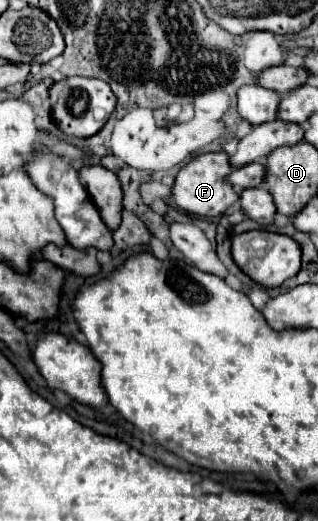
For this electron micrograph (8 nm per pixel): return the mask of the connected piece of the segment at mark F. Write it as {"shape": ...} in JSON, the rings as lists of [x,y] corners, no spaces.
{"shape":[[[224,151],[220,153],[202,153],[192,157],[176,175],[176,181],[172,185],[172,201],[194,215],[206,215],[206,217],[216,217],[222,215],[230,205],[238,201],[238,193],[228,187],[224,177],[232,171],[228,163],[228,155]]]}

